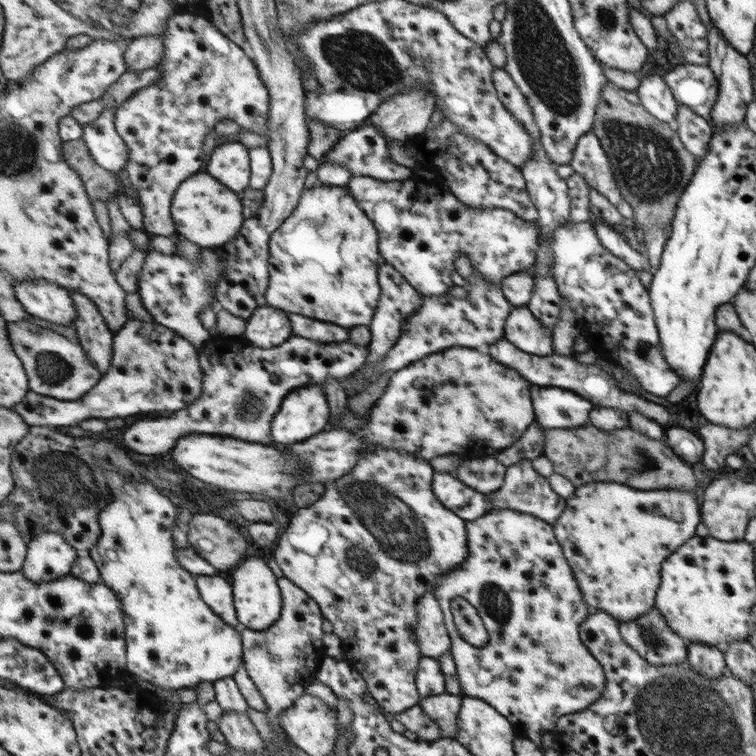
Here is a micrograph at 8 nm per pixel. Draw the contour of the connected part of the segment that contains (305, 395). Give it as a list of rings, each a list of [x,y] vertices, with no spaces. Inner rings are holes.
[[[310,384],[310,386],[300,386],[299,389],[292,390],[283,399],[282,408],[275,414],[271,422],[271,439],[273,444],[294,444],[315,437],[317,433],[323,432],[330,424],[331,406],[328,402],[323,386]]]

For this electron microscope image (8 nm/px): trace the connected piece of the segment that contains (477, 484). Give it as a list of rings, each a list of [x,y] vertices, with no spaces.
[[[484,455],[463,460],[454,475],[466,486],[488,495],[502,486],[506,468],[495,456]]]

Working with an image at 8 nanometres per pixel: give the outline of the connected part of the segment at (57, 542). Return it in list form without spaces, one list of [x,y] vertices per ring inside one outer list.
[[[44,531],[29,544],[23,574],[36,584],[56,582],[74,574],[76,560],[82,553],[58,531]]]

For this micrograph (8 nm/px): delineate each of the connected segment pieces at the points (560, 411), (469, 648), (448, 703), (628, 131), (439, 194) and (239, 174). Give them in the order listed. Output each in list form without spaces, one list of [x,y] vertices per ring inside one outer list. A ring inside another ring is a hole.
[[[538,385],[535,389],[540,389],[540,392],[532,392],[532,388],[530,388],[530,397],[534,398],[536,421],[544,429],[575,430],[583,428],[589,422],[590,410],[596,406],[577,392],[568,389],[539,387]]]
[[[489,510],[484,516],[467,521],[467,538],[468,558],[452,573],[436,575],[439,578],[433,593],[450,635],[450,654],[462,692],[464,696],[488,702],[511,721],[516,735],[532,739],[532,742],[546,749],[558,738],[558,718],[589,708],[604,690],[604,669],[580,640],[580,624],[592,612],[588,602],[584,601],[551,523],[516,510]],[[458,598],[470,602],[482,616],[490,635],[487,646],[475,647],[462,639],[453,609],[453,603]]]
[[[444,694],[422,697],[419,702],[421,712],[430,716],[440,726],[440,739],[456,739],[456,718],[463,696]]]
[[[612,84],[604,86],[600,102],[596,106],[592,132],[599,138],[604,152],[610,160],[618,190],[635,211],[633,219],[637,227],[642,230],[648,230],[650,226],[671,228],[676,209],[679,206],[680,194],[684,193],[684,188],[689,185],[688,182],[694,172],[694,164],[696,164],[694,155],[688,152],[687,147],[683,145],[675,127],[656,119],[645,107],[629,102],[623,95],[624,93]]]
[[[353,176],[346,186],[348,186],[348,189],[351,190],[354,198],[356,198],[356,202],[358,202],[360,207],[364,209],[364,213],[366,213],[368,218],[374,222],[374,226],[376,226],[376,230],[378,231],[378,248],[380,254],[385,260],[385,263],[390,264],[390,266],[394,266],[394,268],[396,268],[396,270],[398,270],[398,272],[400,272],[400,274],[402,274],[404,278],[422,296],[439,295],[443,298],[445,297],[450,288],[454,286],[454,282],[452,281],[452,272],[456,271],[455,263],[456,260],[460,258],[460,254],[464,254],[464,256],[470,260],[471,266],[475,270],[478,270],[482,276],[484,276],[484,280],[486,280],[488,284],[494,284],[494,286],[496,286],[498,289],[501,289],[500,282],[503,282],[504,278],[516,273],[522,273],[532,265],[535,265],[536,254],[539,252],[538,226],[536,226],[535,221],[521,219],[519,215],[511,210],[506,210],[500,207],[490,207],[488,209],[468,207],[466,203],[460,201],[460,198],[456,197],[451,192],[443,190],[439,183],[431,182],[431,185],[428,188],[428,186],[424,186],[424,182],[420,182],[420,186],[418,186],[418,182],[414,182],[414,180],[409,178],[404,179],[403,181],[382,181],[365,176]]]
[[[234,141],[222,143],[212,151],[207,160],[206,170],[224,183],[224,186],[239,194],[248,189],[250,166],[246,146]]]

